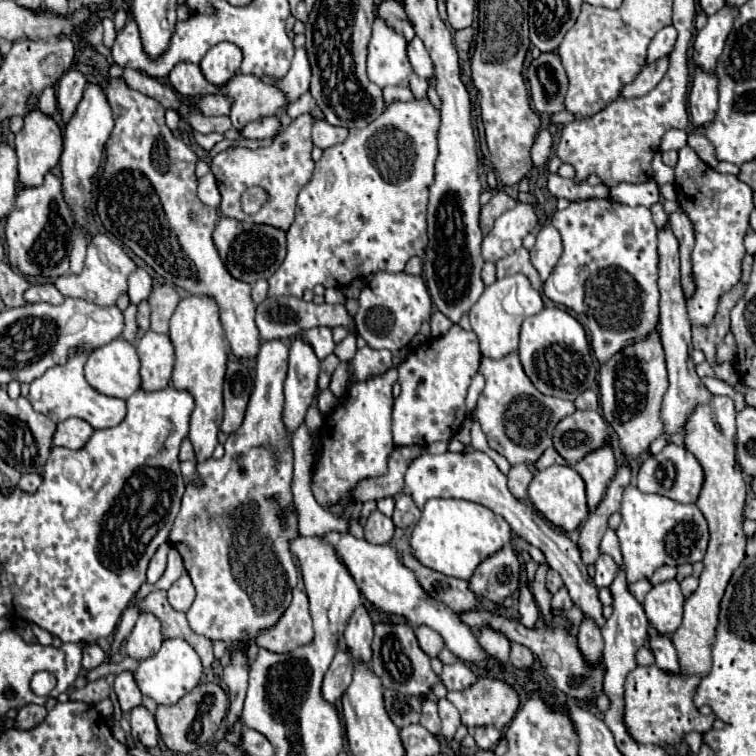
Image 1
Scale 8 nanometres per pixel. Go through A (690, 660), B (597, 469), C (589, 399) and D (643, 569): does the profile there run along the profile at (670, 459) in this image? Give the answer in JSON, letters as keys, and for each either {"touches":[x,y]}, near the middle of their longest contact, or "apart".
{"A":{"touches":[702,470]},"B":"apart","C":"apart","D":{"touches":[664,496]}}

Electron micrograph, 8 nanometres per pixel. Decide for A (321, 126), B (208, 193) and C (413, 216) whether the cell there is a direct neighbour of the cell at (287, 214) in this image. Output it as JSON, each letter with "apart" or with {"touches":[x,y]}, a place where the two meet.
{"A":{"touches":[311,133]},"B":{"touches":[218,189]},"C":{"touches":[297,196]}}

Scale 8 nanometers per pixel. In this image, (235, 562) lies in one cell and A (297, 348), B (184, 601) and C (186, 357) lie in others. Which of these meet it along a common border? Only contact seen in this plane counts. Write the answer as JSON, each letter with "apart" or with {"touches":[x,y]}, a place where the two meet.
{"A":{"touches":[283,392]},"B":{"touches":[194,590]},"C":{"touches":[205,460]}}

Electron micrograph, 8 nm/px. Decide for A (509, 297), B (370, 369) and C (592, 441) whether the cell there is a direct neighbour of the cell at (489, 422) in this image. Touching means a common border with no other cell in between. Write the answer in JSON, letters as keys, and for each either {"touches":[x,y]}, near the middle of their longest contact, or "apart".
{"A":{"touches":[500,357]},"B":"apart","C":{"touches":[556,424]}}

